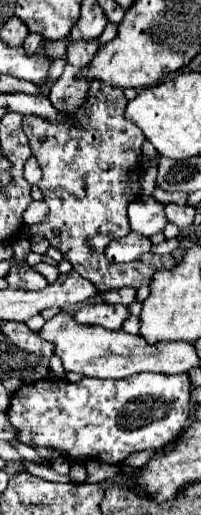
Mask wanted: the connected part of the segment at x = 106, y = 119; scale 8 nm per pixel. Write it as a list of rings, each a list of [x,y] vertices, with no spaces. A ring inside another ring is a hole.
[[[94,81],[88,89],[86,103],[78,111],[64,111],[74,117],[74,125],[50,123],[36,115],[26,115],[22,119],[22,129],[30,141],[32,155],[38,159],[44,173],[38,187],[50,207],[48,219],[32,225],[28,233],[30,237],[46,237],[50,245],[72,263],[74,271],[84,279],[94,281],[98,291],[120,287],[138,289],[150,285],[156,271],[174,269],[178,265],[174,255],[144,253],[132,263],[110,263],[104,255],[110,241],[130,233],[126,209],[140,195],[140,155],[144,135],[132,121],[124,119],[126,103],[122,89]],[[54,229],[60,231],[58,237],[54,237]]]

